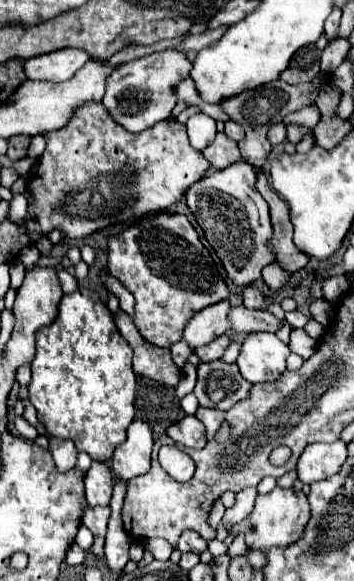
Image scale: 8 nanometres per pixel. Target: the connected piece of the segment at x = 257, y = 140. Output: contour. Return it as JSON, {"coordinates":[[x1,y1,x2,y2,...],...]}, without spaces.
{"coordinates":[[281,78,275,80,275,82,269,82,269,84,263,84,255,90,245,90,243,94,237,94,235,98,225,98,223,102,219,102,221,110,235,122,239,122,245,132,247,132,247,144,239,144,241,148,241,156,245,162,253,164,255,168,261,168,271,152,271,144,267,140,267,130,273,126,273,124,279,124,283,122,283,116,295,112,295,110,301,110,309,104,315,102,319,90,313,86,313,84,299,84,299,86,291,86,287,82,283,82]]}

